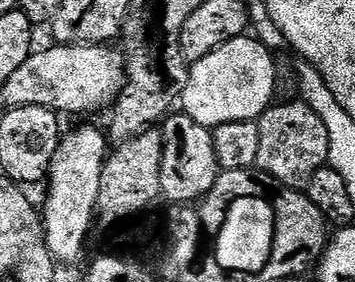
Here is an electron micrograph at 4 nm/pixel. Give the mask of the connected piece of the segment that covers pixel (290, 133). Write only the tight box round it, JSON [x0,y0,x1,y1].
[256,98,328,189]

